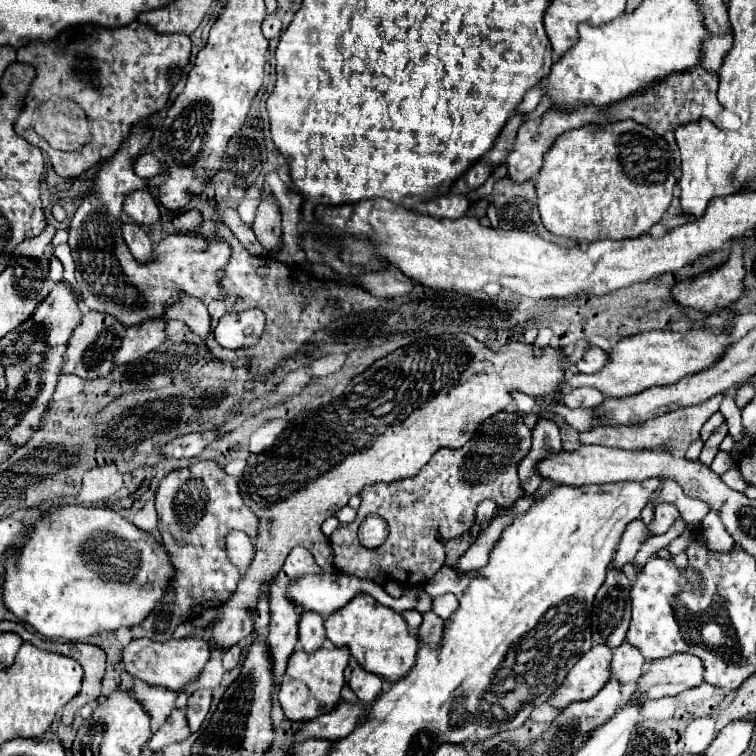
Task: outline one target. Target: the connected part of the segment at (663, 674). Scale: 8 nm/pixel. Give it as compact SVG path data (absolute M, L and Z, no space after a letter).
M673 654L655 660L637 682L631 702L645 704L647 700L677 696L703 682L703 664L693 654Z

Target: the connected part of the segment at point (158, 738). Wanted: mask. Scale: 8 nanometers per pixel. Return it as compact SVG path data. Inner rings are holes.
M173 710L171 716L167 718L167 722L153 734L153 738L149 740L149 746L151 746L151 750L157 752L173 742L183 742L189 734L191 734L191 730L187 724L185 710Z

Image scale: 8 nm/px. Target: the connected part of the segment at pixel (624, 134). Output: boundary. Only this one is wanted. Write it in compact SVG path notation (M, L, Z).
M633 122L587 124L561 134L545 154L535 180L543 226L577 242L625 240L649 232L675 194L675 160L665 138Z

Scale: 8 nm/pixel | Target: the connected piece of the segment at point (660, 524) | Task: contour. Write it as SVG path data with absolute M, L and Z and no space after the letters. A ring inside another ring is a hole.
M659 504L655 510L655 518L651 520L651 524L647 524L649 536L657 536L657 534L667 532L677 516L679 516L679 512L673 504Z

